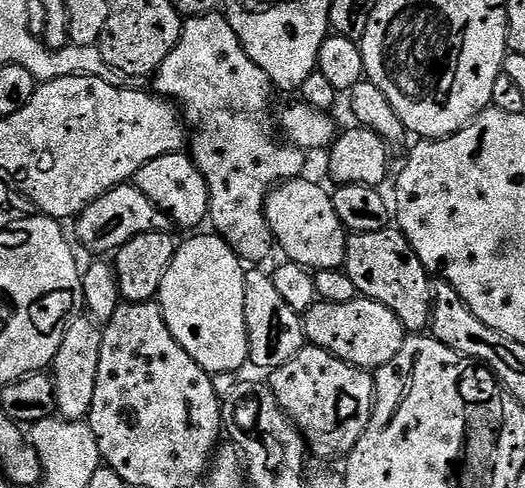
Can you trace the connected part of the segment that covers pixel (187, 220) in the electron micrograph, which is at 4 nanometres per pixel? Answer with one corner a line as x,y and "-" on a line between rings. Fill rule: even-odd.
177,152
158,156
150,160
136,174
134,185
140,189
142,196
150,200
167,216
177,227
192,232
209,221
210,215
208,205
210,204
210,192
208,191
208,181
202,176
202,172
196,167
187,153
-
196,226
196,227
195,227

